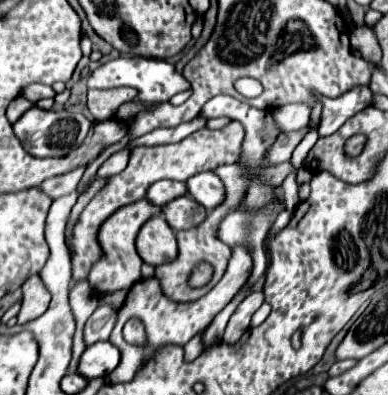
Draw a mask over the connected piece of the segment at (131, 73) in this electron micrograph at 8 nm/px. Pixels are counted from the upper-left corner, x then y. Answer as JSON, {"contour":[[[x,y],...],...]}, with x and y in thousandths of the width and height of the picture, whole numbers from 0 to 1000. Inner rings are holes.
{"contour":[[[307,142],[296,152],[281,152],[260,162],[229,197],[229,223],[302,223],[302,218],[338,218],[356,228],[356,243],[338,258],[317,263],[299,284],[296,296],[330,319],[340,301],[374,266],[420,263],[436,258],[441,243],[487,228],[492,213],[451,177],[446,162],[425,152],[399,152],[399,147],[369,147],[369,142]]]}

